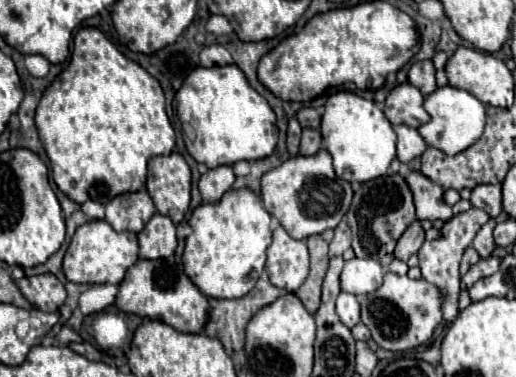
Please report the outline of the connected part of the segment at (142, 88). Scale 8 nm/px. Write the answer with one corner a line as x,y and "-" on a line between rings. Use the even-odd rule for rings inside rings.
82,28
74,36
74,50
68,68
52,82
36,108
36,128
50,158
52,178
58,190
76,204
84,204
86,200
108,204
120,194
142,190
146,184
148,160
170,154
176,144
160,84
140,64
118,52
118,48
98,28

